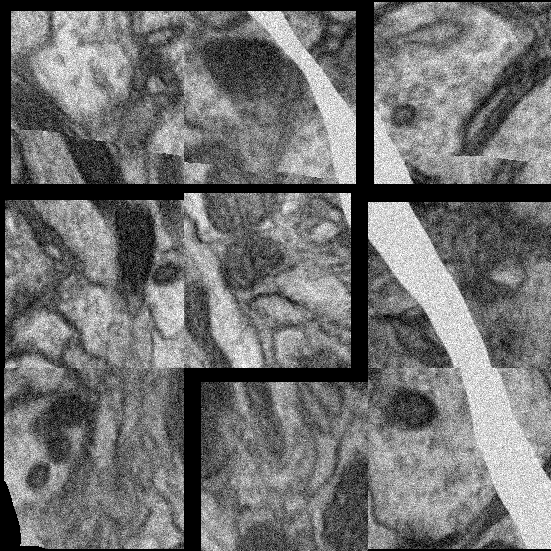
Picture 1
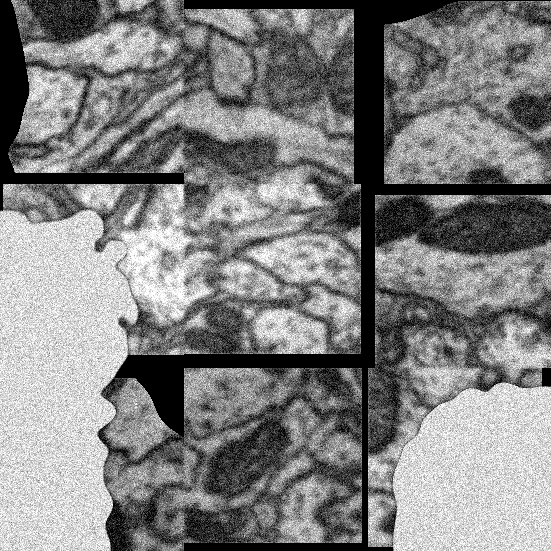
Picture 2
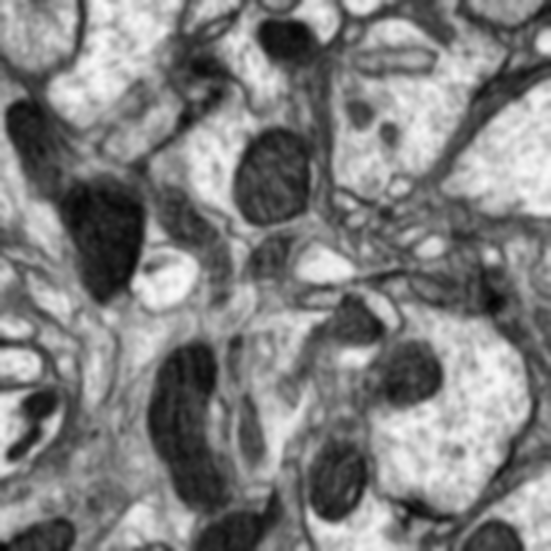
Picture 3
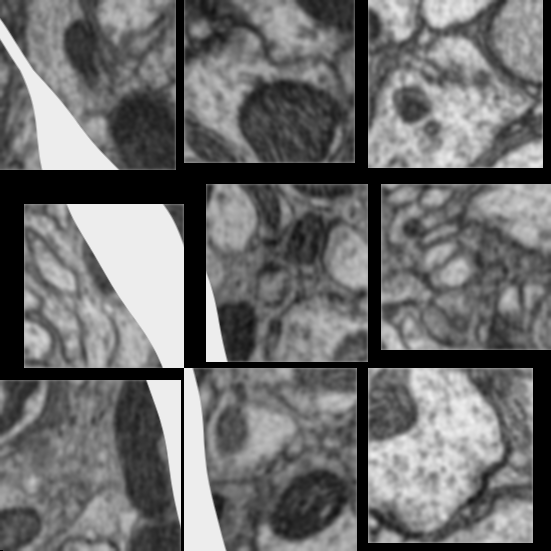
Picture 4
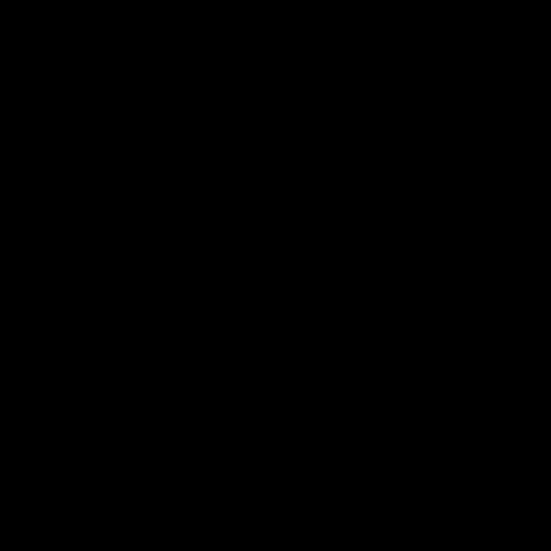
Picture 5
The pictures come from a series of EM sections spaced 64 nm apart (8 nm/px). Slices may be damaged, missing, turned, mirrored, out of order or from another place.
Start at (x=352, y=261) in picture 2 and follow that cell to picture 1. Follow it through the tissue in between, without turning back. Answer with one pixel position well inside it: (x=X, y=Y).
(x=102, y=322)

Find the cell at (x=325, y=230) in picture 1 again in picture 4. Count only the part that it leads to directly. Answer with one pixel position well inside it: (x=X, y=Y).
(x=409, y=193)

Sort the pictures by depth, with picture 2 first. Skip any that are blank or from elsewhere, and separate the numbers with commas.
2, 1, 3, 4

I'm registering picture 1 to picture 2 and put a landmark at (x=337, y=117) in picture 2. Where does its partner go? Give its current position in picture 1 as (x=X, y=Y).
(x=212, y=230)

